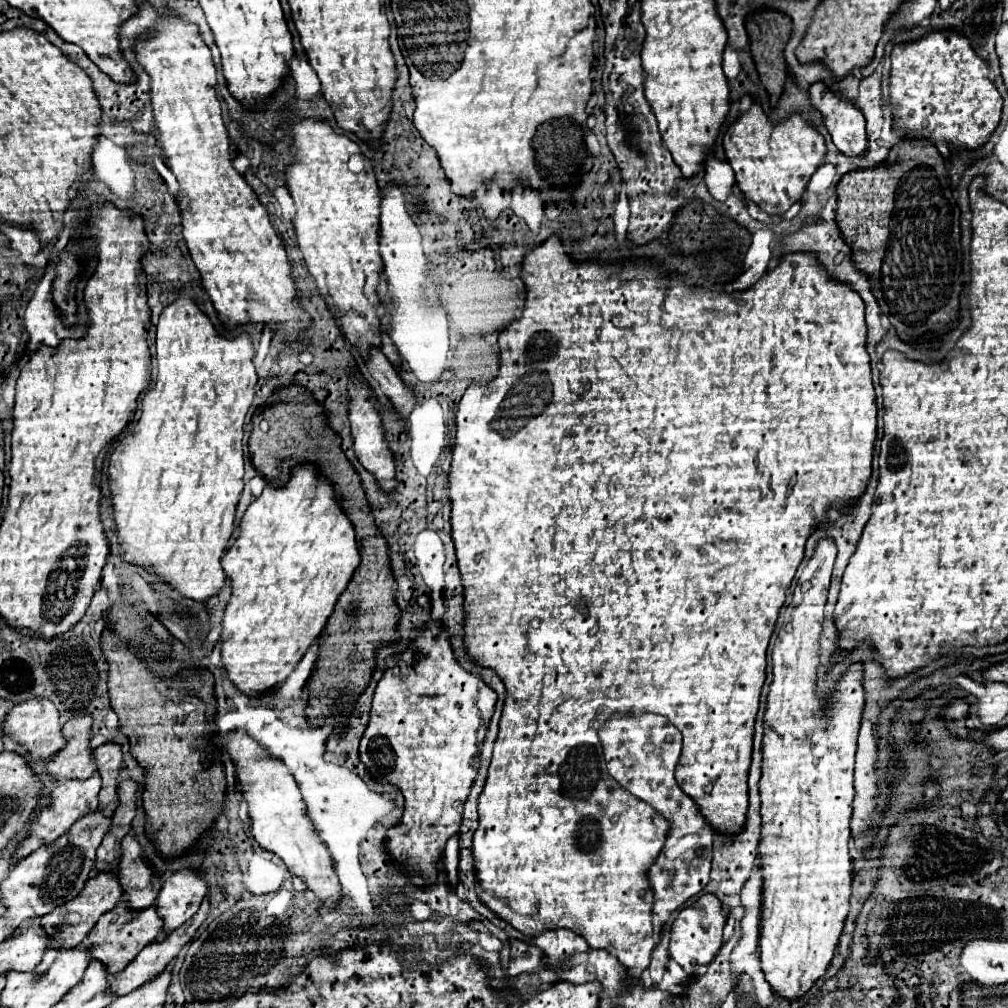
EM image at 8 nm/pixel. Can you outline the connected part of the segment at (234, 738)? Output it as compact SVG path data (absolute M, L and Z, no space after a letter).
M230 732L228 738L222 738L218 734L214 742L220 748L228 750L234 766L238 768L236 776L248 800L252 836L256 838L256 842L262 848L278 854L296 876L302 876L306 886L316 894L316 900L320 900L322 904L336 902L340 898L340 882L332 870L332 858L314 832L298 784L288 768L262 752L262 748L244 732Z

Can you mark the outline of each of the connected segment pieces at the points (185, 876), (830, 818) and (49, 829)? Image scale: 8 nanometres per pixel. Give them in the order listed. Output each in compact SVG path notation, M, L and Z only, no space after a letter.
M196 868L178 870L166 876L164 886L156 898L158 914L164 920L164 932L172 932L192 918L198 912L206 892L206 876Z
M822 538L818 540L814 554L810 562L806 564L802 572L802 586L796 586L792 604L786 606L784 612L784 624L778 632L776 648L772 654L772 666L774 666L774 682L768 692L768 706L764 714L764 742L762 742L762 778L760 778L760 796L762 796L762 838L760 838L760 858L762 858L762 922L760 922L760 960L762 960L762 970L766 976L766 982L772 986L772 990L784 998L798 998L804 992L812 988L812 984L826 972L834 948L838 944L838 936L842 932L844 920L848 916L848 900L850 900L850 884L852 884L852 860L848 856L848 840L850 840L850 818L852 818L852 802L854 802L854 754L856 754L856 738L858 738L858 728L860 728L860 718L862 718L862 708L864 708L864 664L854 662L850 664L838 678L838 684L834 692L826 698L820 698L818 694L818 666L820 666L820 638L822 638L822 622L824 622L824 606L828 598L828 588L830 588L830 576L832 576L832 566L836 560L836 544L832 538Z
M94 772L94 774L92 774L90 778L86 778L86 780L68 780L68 782L60 784L58 788L54 788L54 792L52 792L52 796L50 796L50 804L40 812L40 816L38 816L38 820L34 822L32 830L28 832L26 840L24 840L24 842L18 846L18 850L14 852L12 864L16 864L20 858L28 856L30 852L34 852L36 848L40 848L42 844L54 842L58 836L66 834L68 828L70 828L78 818L82 818L84 814L96 810L96 808L98 808L100 782L102 782L102 778L98 776L98 772Z

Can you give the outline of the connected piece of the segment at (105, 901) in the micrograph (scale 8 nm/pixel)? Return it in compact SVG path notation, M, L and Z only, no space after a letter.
M98 872L96 876L92 876L86 882L86 888L82 888L82 892L74 900L66 902L66 904L60 904L58 908L54 908L54 912L50 912L50 914L46 914L42 918L42 926L48 930L48 934L52 934L52 928L56 930L56 942L50 944L48 948L58 948L58 946L72 948L72 946L78 946L86 938L86 934L96 926L98 918L104 912L112 910L114 904L120 902L122 894L124 894L124 890L122 890L120 880L118 880L118 876L114 872Z

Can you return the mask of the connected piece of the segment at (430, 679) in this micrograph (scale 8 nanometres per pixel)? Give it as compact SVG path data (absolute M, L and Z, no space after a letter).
M420 628L412 630L412 636L408 648L394 656L396 666L386 668L376 686L370 722L360 740L360 760L378 782L392 782L402 790L406 800L404 816L396 828L388 830L386 852L392 860L408 866L412 884L430 886L436 882L438 860L444 854L446 840L460 828L462 808L478 772L478 752L494 714L496 692L482 680L482 676L460 666L452 650L452 638L446 630L432 636L430 628Z

